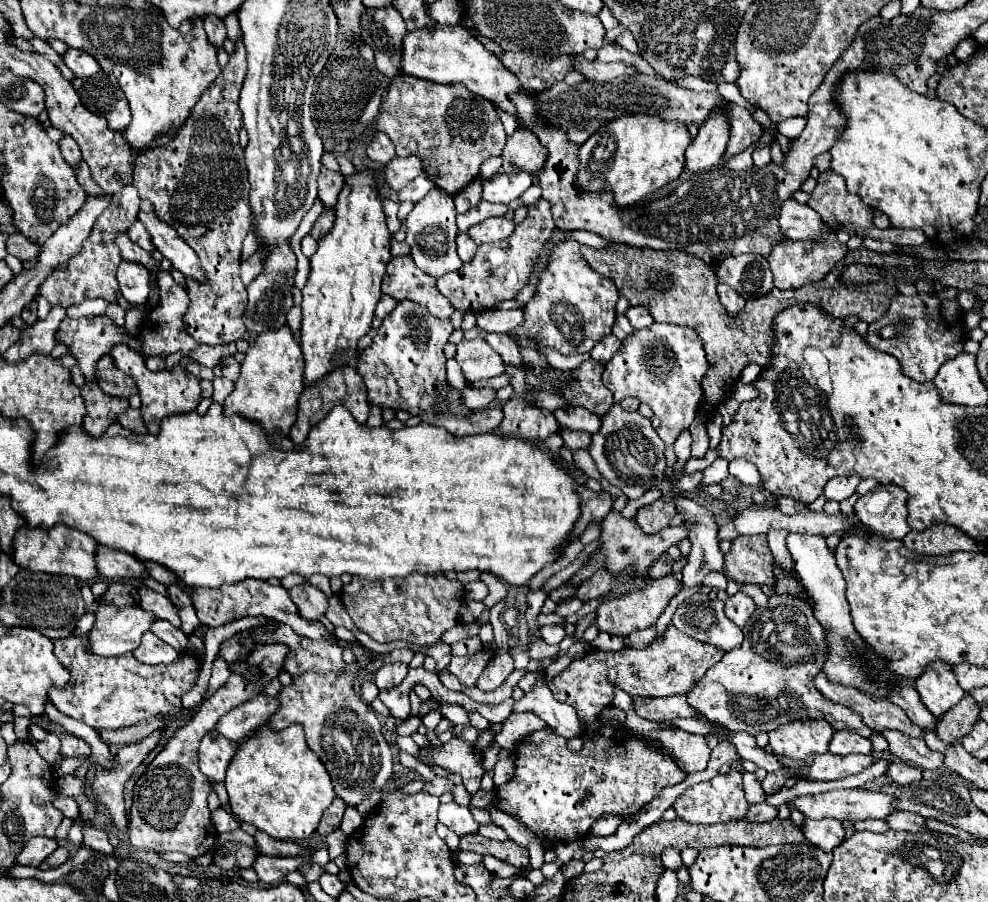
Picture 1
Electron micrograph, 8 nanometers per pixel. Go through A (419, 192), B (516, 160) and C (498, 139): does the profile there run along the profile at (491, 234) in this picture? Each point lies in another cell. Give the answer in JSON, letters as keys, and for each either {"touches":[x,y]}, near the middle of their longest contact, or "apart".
{"A":"apart","B":"apart","C":"apart"}

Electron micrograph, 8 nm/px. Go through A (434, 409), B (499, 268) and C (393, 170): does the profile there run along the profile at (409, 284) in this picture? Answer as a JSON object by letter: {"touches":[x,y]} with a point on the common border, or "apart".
{"A":{"touches":[425,307]},"B":{"touches":[443,295]},"C":"apart"}

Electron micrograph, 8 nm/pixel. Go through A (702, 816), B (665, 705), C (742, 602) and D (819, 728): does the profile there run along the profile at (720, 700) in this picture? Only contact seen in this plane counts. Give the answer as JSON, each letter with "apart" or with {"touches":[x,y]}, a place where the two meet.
{"A":"apart","B":{"touches":[691,704]},"C":{"touches":[749,618]},"D":{"touches":[803,718]}}

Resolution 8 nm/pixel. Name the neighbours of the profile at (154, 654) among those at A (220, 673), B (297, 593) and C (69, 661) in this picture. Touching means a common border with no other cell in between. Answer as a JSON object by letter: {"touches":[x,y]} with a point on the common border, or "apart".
{"A":"apart","B":"apart","C":{"touches":[153,664]}}

